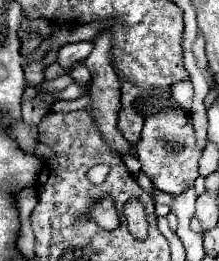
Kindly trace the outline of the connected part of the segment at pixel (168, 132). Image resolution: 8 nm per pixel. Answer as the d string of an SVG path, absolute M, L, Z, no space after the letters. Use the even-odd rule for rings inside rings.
M144 113L144 129L142 137L136 145L136 157L142 163L142 173L148 175L148 179L164 193L180 195L186 189L194 187L194 181L198 177L198 161L202 151L196 145L194 129L192 125L168 125L166 113ZM170 143L182 143L180 151L170 151Z

